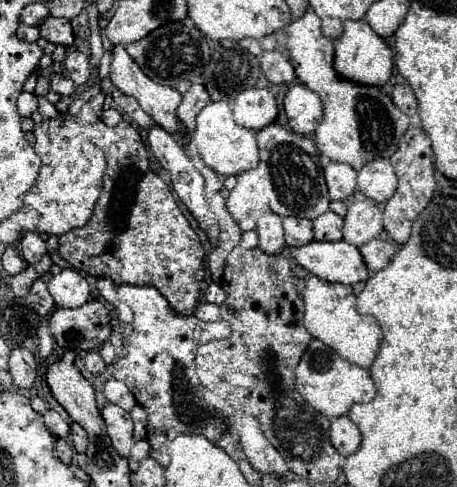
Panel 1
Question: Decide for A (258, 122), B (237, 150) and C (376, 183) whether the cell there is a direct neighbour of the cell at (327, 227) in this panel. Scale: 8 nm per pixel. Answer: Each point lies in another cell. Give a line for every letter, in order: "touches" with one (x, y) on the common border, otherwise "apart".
A: apart
B: apart
C: apart

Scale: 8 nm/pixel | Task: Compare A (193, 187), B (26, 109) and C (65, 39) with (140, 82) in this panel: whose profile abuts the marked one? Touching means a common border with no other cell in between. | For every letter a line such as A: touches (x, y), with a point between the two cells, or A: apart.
A: touches (169, 133)
B: apart
C: apart

